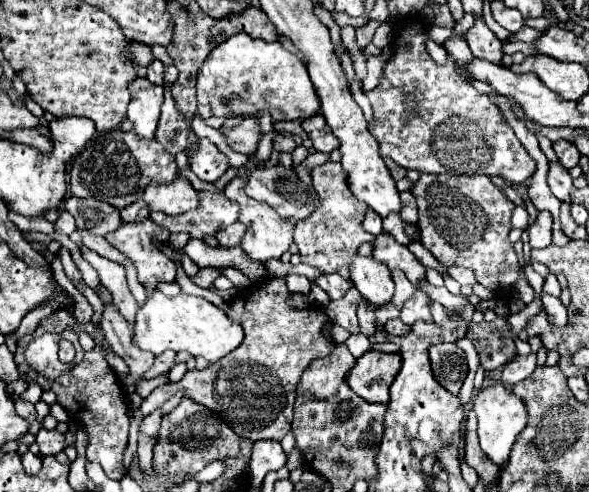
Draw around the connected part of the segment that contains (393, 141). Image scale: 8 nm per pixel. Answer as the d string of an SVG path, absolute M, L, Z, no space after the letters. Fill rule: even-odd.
M419 16L413 18L401 18L395 22L393 30L393 56L385 66L385 80L375 90L367 92L373 106L373 130L371 134L379 142L381 156L389 156L395 164L407 168L407 170L419 170L419 172L431 172L431 174L485 174L485 176L501 176L507 182L525 182L533 176L537 164L527 154L523 144L517 140L513 128L501 114L501 110L489 102L485 94L479 94L465 78L461 78L455 72L455 60L449 56L447 64L439 66L433 62L433 58L425 50L427 40L427 26L419 22ZM403 92L413 92L419 98L419 114L413 118L407 118L403 112Z

